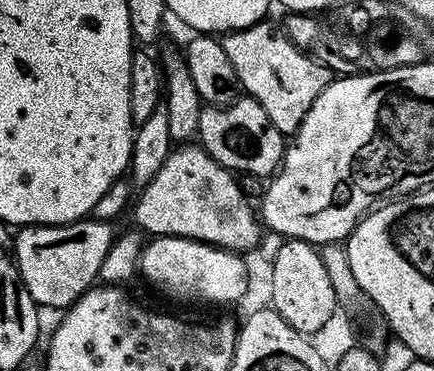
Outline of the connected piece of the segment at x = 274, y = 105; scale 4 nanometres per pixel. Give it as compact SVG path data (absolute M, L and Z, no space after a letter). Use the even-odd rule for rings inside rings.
M268 20L255 22L245 30L225 33L222 41L226 56L230 56L230 64L234 64L234 72L238 72L243 93L266 108L270 120L285 136L295 135L298 125L296 98L317 98L331 84L333 71L305 56L283 32L278 32L277 27L275 30Z

